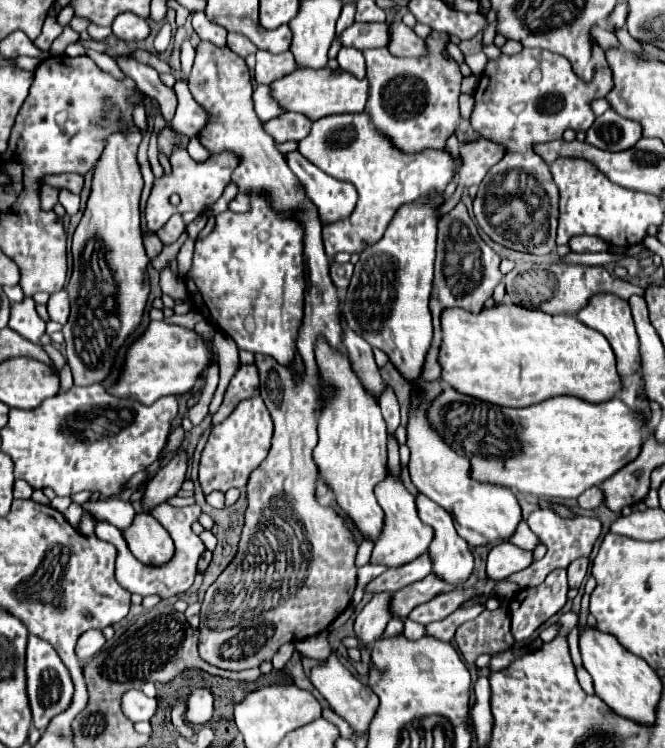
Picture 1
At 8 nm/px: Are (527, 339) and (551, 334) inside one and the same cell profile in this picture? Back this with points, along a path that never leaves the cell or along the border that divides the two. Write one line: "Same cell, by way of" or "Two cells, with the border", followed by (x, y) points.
Same cell, by way of (527, 341)

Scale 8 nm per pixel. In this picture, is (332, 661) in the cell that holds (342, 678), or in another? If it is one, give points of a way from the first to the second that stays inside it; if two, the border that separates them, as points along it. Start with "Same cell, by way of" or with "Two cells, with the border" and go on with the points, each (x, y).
Same cell, by way of (334, 673)

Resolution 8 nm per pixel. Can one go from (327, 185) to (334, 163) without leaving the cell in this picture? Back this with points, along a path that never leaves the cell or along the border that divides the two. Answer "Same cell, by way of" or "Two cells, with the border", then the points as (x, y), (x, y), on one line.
Two cells, with the border (307, 159), (311, 164), (325, 172), (325, 174), (329, 174), (329, 176), (333, 176), (337, 180), (351, 182), (356, 188)

